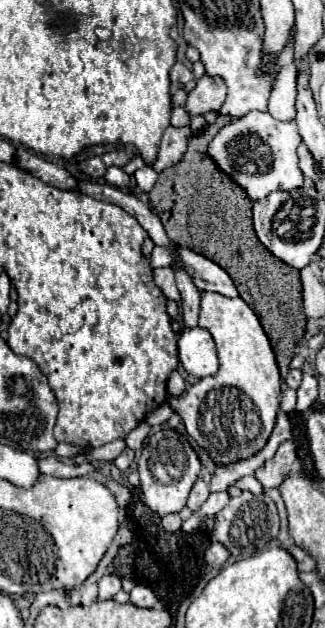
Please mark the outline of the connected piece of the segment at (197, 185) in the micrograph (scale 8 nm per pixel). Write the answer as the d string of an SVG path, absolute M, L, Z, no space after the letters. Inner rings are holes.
M220 114L214 124L208 124L204 128L202 134L192 136L184 158L176 166L170 166L160 172L160 178L154 190L148 194L148 200L152 210L156 210L160 216L164 212L170 212L168 220L164 222L164 228L174 244L200 252L230 274L240 298L260 318L260 324L272 344L284 386L284 376L290 370L288 366L294 356L294 348L298 346L306 330L306 316L302 308L302 284L296 268L284 264L282 260L276 260L260 244L260 240L256 240L256 232L252 228L252 200L208 156L210 140L222 126L234 120L236 118L232 116Z

